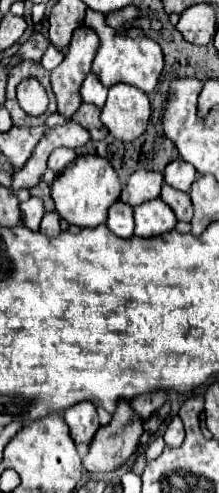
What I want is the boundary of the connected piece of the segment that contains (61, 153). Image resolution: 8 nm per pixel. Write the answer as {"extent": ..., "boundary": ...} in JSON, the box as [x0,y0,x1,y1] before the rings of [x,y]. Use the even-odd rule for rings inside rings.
{"extent":[48,149,76,173],"boundary":[[[56,149],[56,151],[52,151],[52,155],[50,155],[50,159],[48,159],[48,169],[60,173],[60,171],[66,169],[74,159],[76,159],[76,151],[74,151],[74,149]]]}

